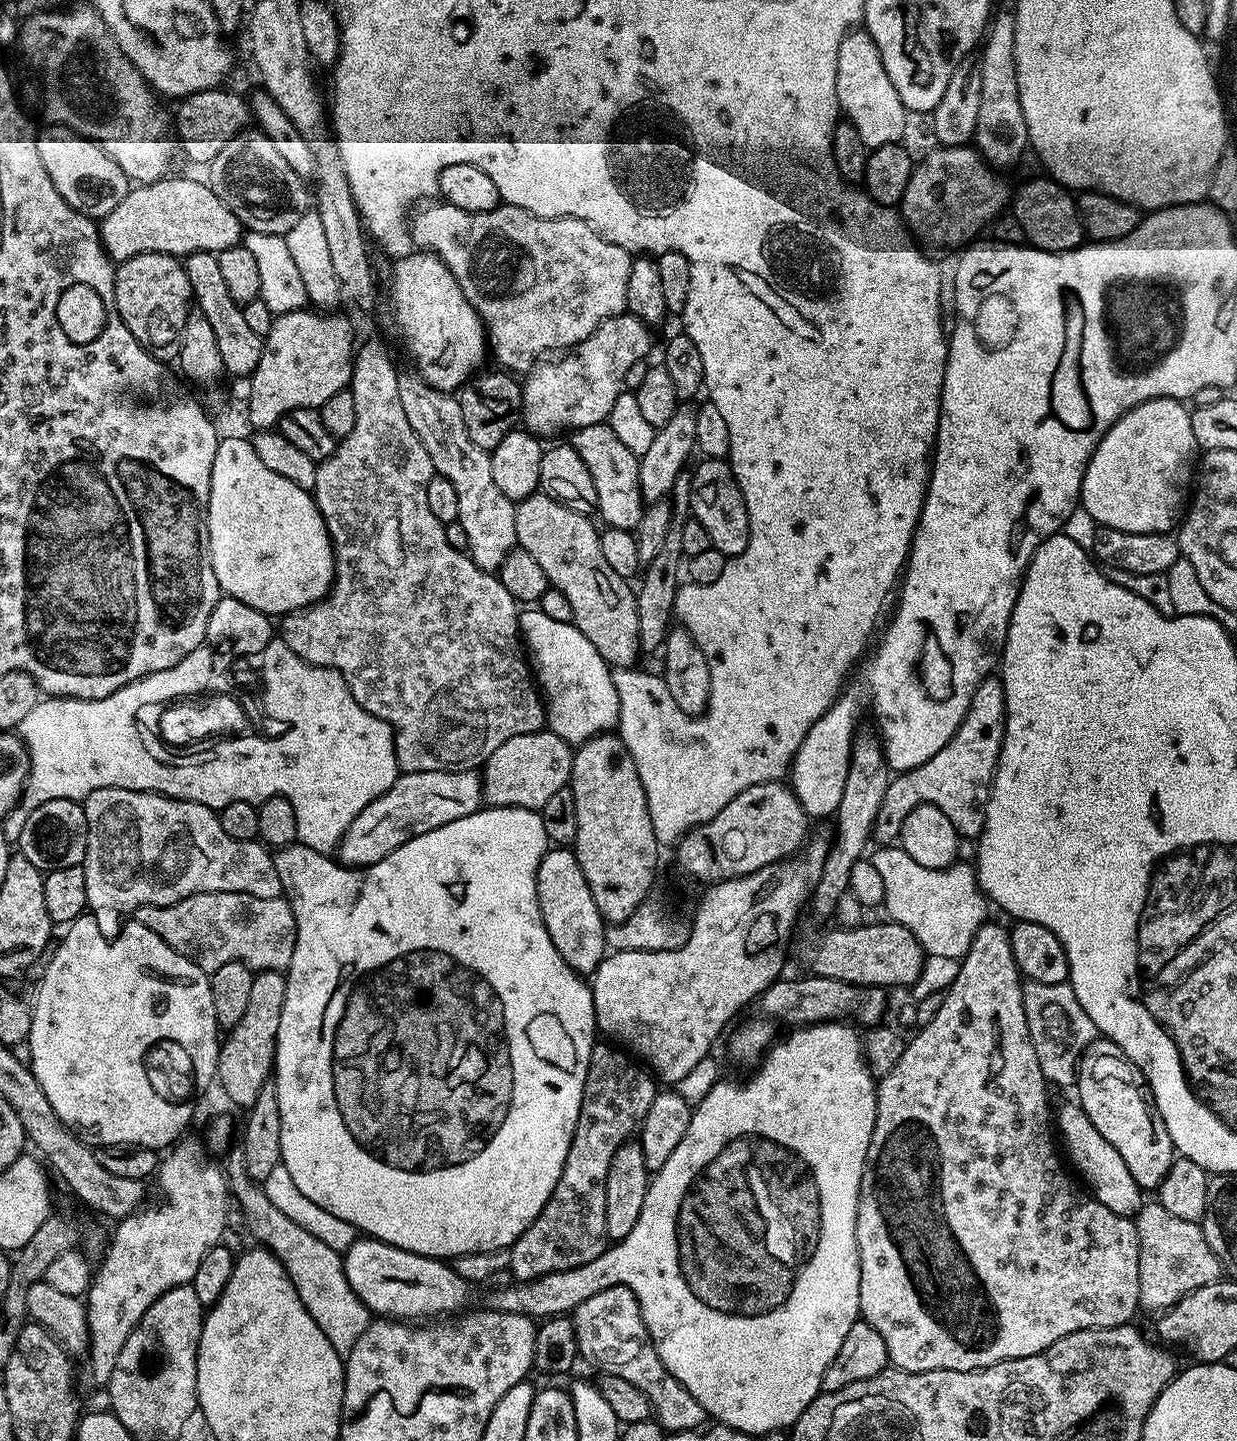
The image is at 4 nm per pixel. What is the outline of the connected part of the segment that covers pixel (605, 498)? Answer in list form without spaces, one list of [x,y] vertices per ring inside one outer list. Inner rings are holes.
[[[606,422],[582,426],[575,429],[571,436],[572,448],[578,450],[578,458],[586,462],[586,470],[590,470],[590,478],[594,478],[594,491],[598,494],[598,516],[605,520],[603,523],[607,527],[635,530],[639,526],[639,520],[643,518],[646,507],[638,486],[640,457],[626,450],[626,445],[614,435],[614,430],[610,430]]]

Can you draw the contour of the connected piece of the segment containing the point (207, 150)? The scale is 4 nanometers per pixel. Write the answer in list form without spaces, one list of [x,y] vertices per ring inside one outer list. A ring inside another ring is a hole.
[[[212,88],[210,91],[198,91],[181,99],[178,112],[178,130],[183,152],[194,162],[206,164],[220,156],[225,142],[232,140],[243,131],[252,120],[251,107],[244,99],[227,88]]]

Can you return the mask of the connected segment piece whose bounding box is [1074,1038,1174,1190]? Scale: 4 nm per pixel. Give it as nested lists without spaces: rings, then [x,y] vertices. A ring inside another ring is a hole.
[[[1097,1038],[1080,1056],[1074,1092],[1080,1095],[1078,1103],[1090,1122],[1094,1122],[1098,1134],[1118,1150],[1122,1162],[1126,1162],[1126,1170],[1130,1170],[1140,1189],[1159,1189],[1172,1165],[1174,1149],[1169,1136],[1156,1136],[1158,1116],[1146,1095],[1146,1081],[1138,1066],[1112,1040]]]

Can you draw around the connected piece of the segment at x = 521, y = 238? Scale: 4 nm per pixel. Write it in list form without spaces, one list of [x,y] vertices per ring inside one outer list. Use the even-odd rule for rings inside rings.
[[[432,202],[411,217],[410,240],[417,249],[432,252],[448,267],[484,323],[491,355],[496,355],[501,369],[512,374],[527,373],[547,348],[575,348],[590,338],[602,321],[619,316],[626,309],[626,278],[630,278],[633,257],[622,246],[606,242],[578,218],[544,220],[506,203],[489,212],[467,212],[458,210],[458,206]]]

